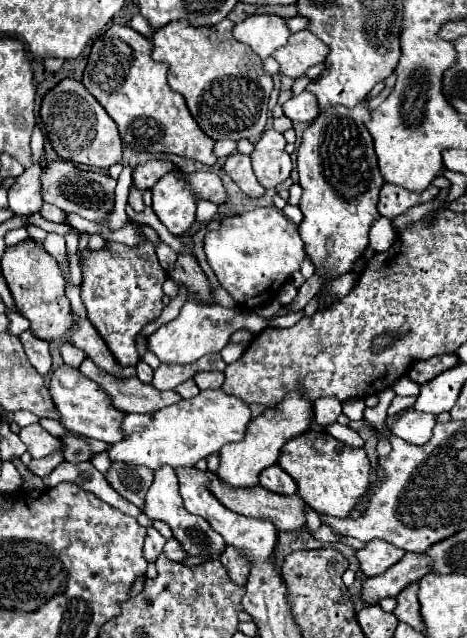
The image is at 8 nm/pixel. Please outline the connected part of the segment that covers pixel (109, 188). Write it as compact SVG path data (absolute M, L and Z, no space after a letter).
M49 162L47 170L43 170L41 174L41 184L43 184L43 200L49 204L55 204L65 214L73 212L73 214L79 214L81 218L99 222L113 212L117 180L113 180L109 174L85 172L71 162Z

